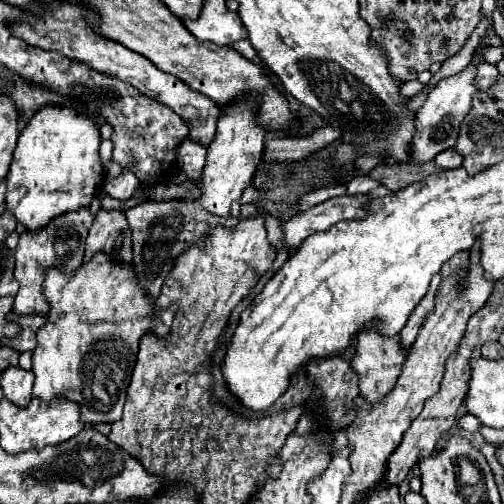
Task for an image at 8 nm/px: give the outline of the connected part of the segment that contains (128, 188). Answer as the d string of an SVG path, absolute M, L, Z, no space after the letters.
M124 170L118 178L108 178L104 182L104 192L116 200L130 200L138 188L138 178Z

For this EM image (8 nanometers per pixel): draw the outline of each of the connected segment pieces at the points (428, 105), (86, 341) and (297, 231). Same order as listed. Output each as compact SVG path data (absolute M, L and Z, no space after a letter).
M482 44L480 50L476 52L478 60L470 62L462 72L436 82L436 86L430 90L422 108L416 112L416 134L414 134L414 140L412 140L412 162L434 160L434 156L440 154L442 150L448 150L448 148L456 146L460 124L466 118L468 110L472 108L472 98L478 90L476 82L474 82L476 80L476 70L478 70L478 64L484 60L484 52L488 48L490 48L488 44Z
M96 254L72 276L58 268L48 270L42 294L52 306L52 312L66 312L48 318L36 332L38 344L32 352L36 380L32 396L40 400L66 398L76 402L82 422L90 426L120 420L126 386L136 364L138 342L154 326L154 306L136 284L134 270L110 262L104 254Z
M366 194L356 196L338 196L330 198L318 206L312 206L306 212L300 212L280 224L282 228L282 240L288 250L294 250L300 246L304 238L318 230L328 230L332 224L340 220L352 220L352 218L364 218L366 212L362 210L364 204L368 204L370 198Z

